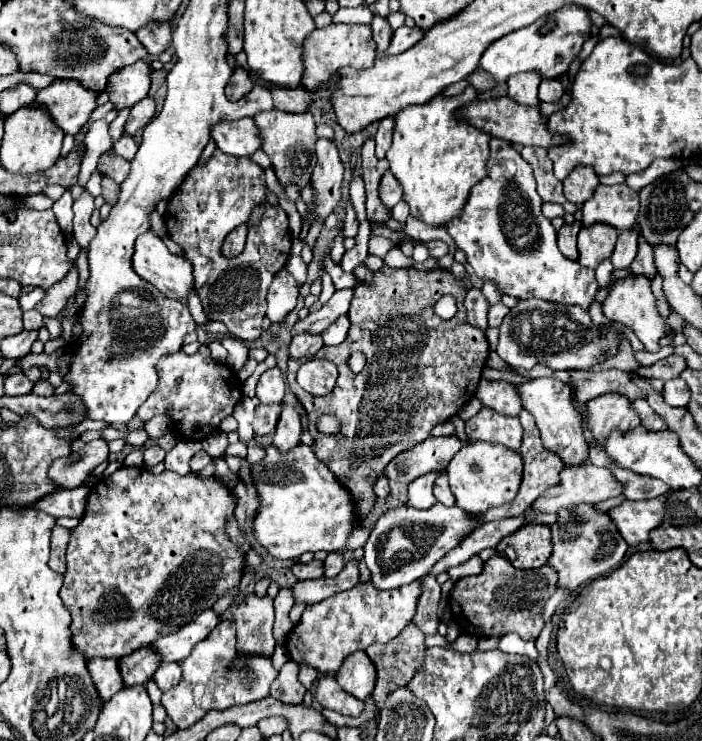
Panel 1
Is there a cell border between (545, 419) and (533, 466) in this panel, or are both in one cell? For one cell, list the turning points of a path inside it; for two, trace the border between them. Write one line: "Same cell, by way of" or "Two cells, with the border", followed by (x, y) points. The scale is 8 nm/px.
Two cells, with the border (523, 410), (528, 411), (528, 413), (534, 416), (544, 447), (557, 453), (565, 464)

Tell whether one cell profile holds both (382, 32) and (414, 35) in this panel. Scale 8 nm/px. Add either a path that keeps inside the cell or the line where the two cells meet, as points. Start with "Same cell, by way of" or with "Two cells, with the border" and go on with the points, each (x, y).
Two cells, with the border (383, 55), (383, 52), (389, 47), (393, 35), (393, 30)

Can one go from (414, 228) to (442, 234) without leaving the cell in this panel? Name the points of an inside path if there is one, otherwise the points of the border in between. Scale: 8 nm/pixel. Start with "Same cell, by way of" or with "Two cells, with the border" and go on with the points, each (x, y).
Same cell, by way of (428, 233)

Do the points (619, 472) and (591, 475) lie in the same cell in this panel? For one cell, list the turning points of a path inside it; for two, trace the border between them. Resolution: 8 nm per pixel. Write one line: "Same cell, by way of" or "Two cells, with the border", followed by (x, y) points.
Two cells, with the border (588, 459), (594, 465), (605, 467), (612, 472), (612, 475), (621, 483), (621, 494)

